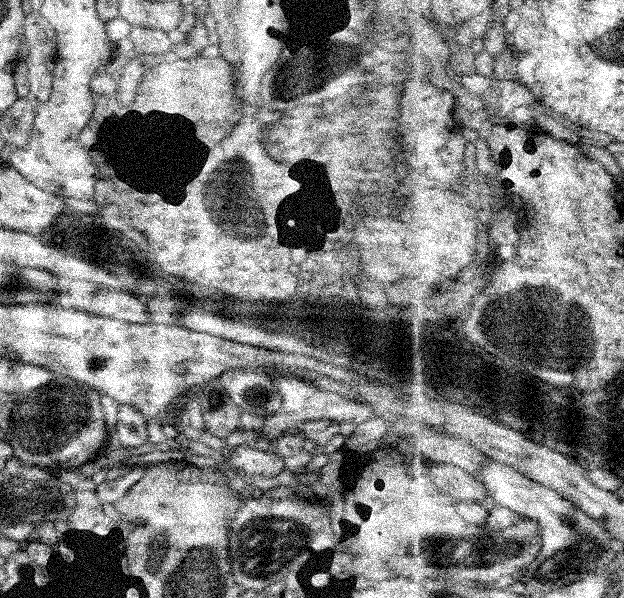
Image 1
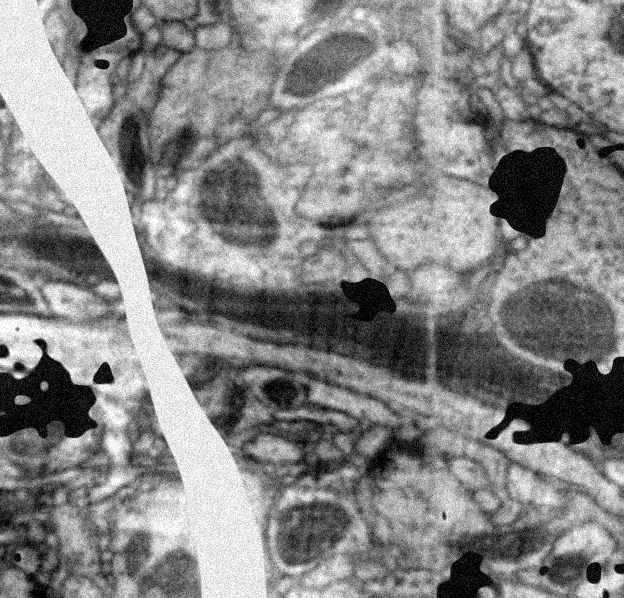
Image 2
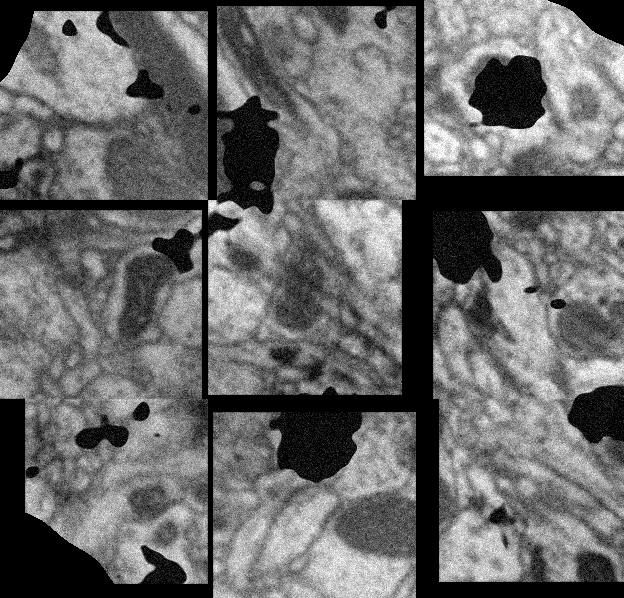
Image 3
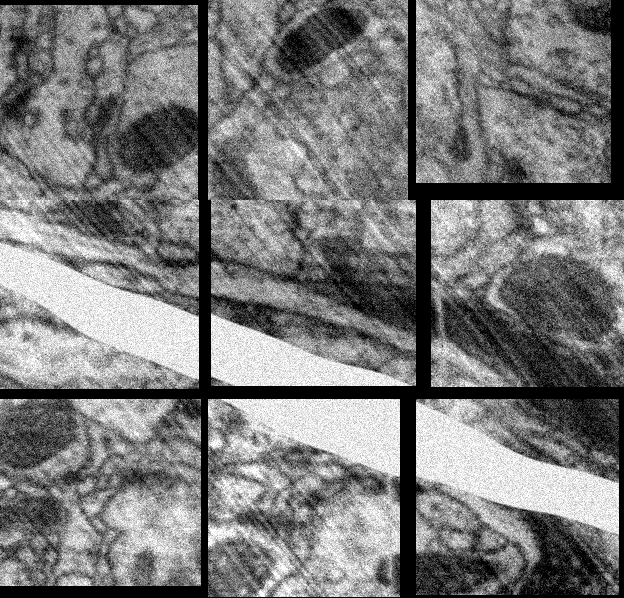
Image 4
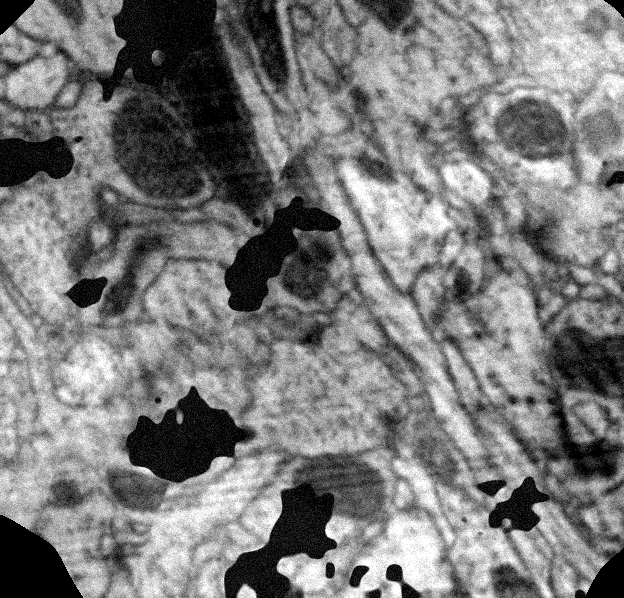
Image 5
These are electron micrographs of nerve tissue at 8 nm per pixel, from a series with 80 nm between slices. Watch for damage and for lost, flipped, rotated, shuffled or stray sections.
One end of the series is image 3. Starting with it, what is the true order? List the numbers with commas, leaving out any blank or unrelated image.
3, 5, 4, 1, 2

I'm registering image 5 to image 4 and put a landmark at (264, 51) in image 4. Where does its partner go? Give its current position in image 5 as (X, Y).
(207, 478)

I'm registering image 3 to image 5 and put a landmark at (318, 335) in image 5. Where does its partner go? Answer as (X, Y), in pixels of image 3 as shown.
(316, 363)

